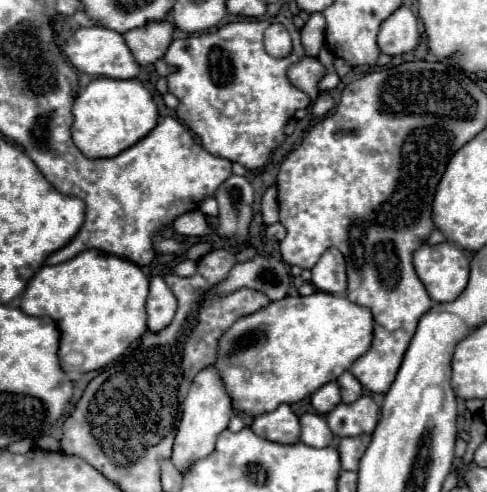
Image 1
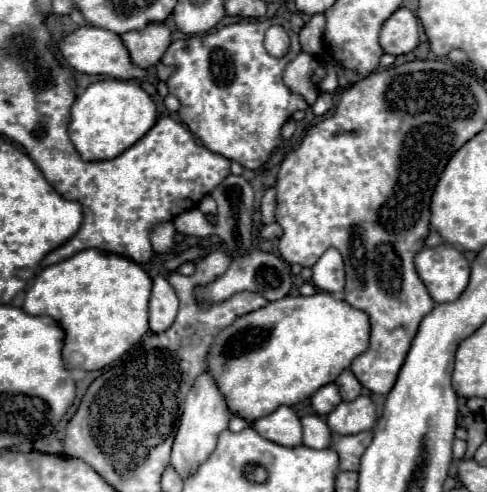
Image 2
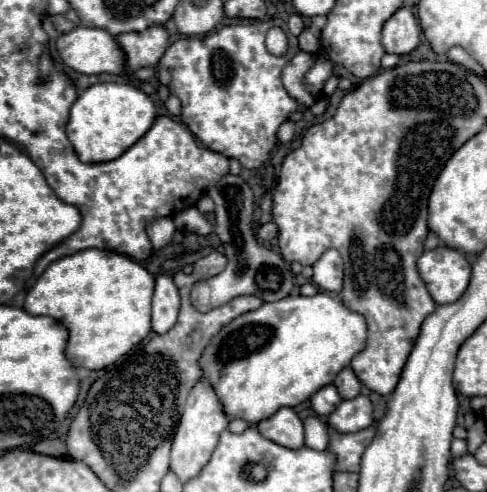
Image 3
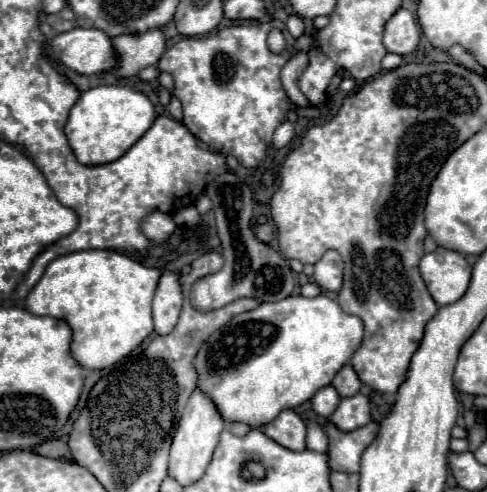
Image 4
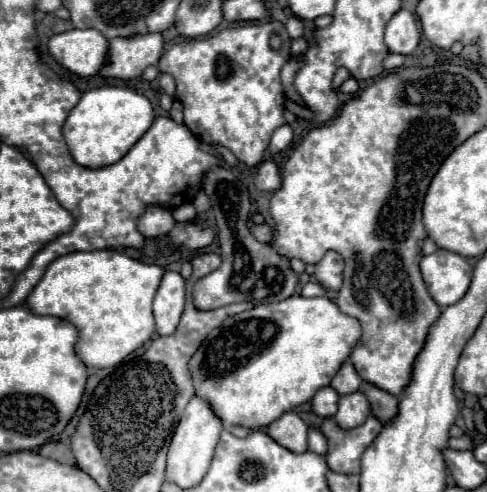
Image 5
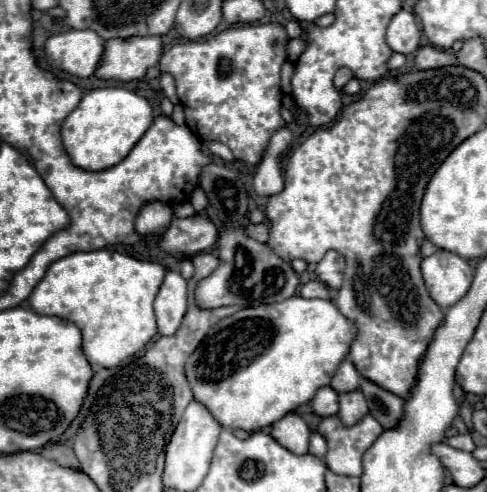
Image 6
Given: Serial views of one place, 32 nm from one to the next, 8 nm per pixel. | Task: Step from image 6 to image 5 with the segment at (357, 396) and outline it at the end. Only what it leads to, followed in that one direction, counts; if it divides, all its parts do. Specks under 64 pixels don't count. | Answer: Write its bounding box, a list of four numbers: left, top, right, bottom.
[334,392,370,428]

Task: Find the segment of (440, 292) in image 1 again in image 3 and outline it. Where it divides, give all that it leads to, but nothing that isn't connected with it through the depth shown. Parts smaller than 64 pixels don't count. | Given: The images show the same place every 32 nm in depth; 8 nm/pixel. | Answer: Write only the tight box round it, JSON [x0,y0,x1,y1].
[418,246,470,304]

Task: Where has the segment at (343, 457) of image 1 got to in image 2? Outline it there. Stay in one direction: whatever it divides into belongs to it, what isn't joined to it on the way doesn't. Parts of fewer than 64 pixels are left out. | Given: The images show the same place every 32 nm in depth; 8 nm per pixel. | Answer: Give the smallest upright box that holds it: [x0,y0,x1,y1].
[330,430,374,470]

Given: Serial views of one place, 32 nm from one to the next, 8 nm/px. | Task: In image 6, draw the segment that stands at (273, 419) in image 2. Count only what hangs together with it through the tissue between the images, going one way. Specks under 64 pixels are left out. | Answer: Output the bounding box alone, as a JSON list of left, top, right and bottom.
[272,414,310,454]

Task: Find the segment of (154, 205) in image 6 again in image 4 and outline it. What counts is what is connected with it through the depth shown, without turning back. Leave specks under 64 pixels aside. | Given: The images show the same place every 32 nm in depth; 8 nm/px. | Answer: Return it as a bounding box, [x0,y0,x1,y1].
[140,210,176,242]

